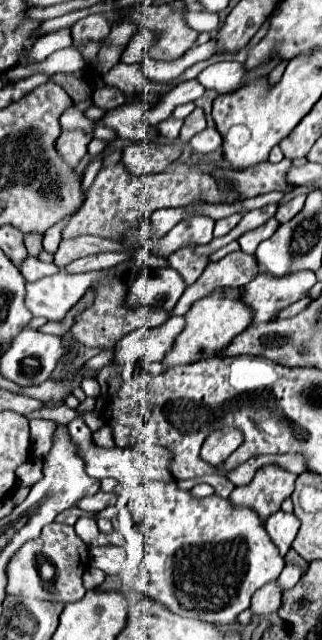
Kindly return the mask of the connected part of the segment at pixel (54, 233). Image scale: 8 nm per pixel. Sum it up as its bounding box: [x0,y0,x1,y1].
[42,213,75,254]

